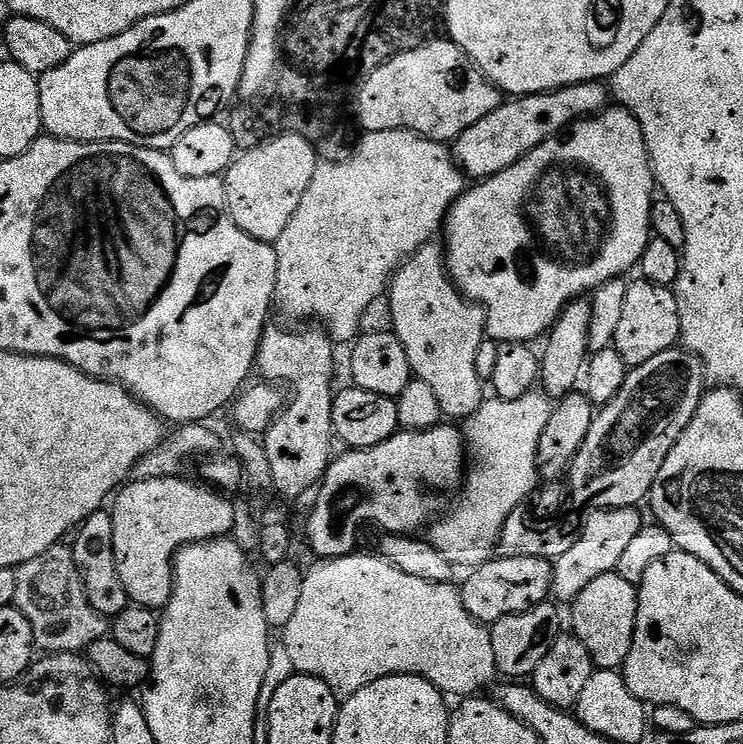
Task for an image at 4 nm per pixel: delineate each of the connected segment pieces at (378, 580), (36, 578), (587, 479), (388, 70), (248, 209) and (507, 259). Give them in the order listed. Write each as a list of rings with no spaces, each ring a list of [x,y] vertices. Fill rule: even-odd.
[[[383,555],[376,556],[340,556],[324,558],[311,569],[305,571],[302,582],[302,598],[298,601],[294,615],[290,622],[282,629],[284,636],[284,652],[288,660],[293,664],[297,673],[313,676],[322,682],[326,682],[337,694],[351,694],[362,690],[362,686],[370,686],[370,682],[378,682],[378,678],[387,676],[420,676],[423,680],[429,680],[433,686],[449,697],[472,698],[480,692],[492,679],[497,679],[496,663],[494,662],[494,642],[491,631],[480,621],[468,613],[460,597],[460,588],[455,583],[439,584],[438,582],[426,582],[426,578],[414,578],[414,574],[406,574],[398,570],[391,562],[384,559]]]
[[[63,543],[55,544],[53,548],[46,550],[46,554],[38,554],[38,558],[30,558],[30,562],[21,564],[15,569],[15,573],[18,590],[14,606],[26,618],[26,622],[30,622],[37,649],[45,648],[43,651],[48,654],[80,654],[94,642],[109,635],[109,621],[98,614],[98,610],[94,610],[90,598],[86,596],[71,547]]]
[[[677,346],[650,358],[650,362],[642,362],[642,366],[631,369],[628,377],[622,382],[622,390],[611,402],[603,405],[593,415],[590,434],[586,434],[586,442],[572,459],[572,466],[566,473],[568,485],[564,488],[564,497],[555,496],[552,492],[544,492],[535,497],[536,504],[525,502],[520,504],[506,518],[504,529],[500,535],[498,552],[500,556],[525,556],[526,558],[542,558],[556,561],[580,537],[579,529],[582,517],[589,510],[597,508],[636,508],[647,501],[652,494],[654,478],[658,478],[658,470],[662,470],[662,462],[666,462],[666,454],[674,450],[682,430],[694,418],[705,394],[706,364],[695,351],[687,352],[684,346]]]
[[[429,39],[420,48],[393,56],[381,68],[376,68],[361,83],[358,95],[354,100],[354,112],[360,115],[360,124],[365,133],[385,132],[403,128],[405,132],[417,132],[428,140],[454,142],[474,122],[482,122],[486,114],[490,114],[502,103],[502,93],[483,72],[477,70],[467,54],[453,44],[451,39]]]
[[[274,136],[256,148],[241,151],[222,177],[230,218],[251,240],[275,245],[282,230],[290,226],[317,163],[312,144],[301,136]]]
[[[619,106],[609,107],[607,110],[582,120],[577,120],[569,128],[556,136],[551,136],[542,142],[530,154],[526,154],[514,166],[502,170],[498,174],[479,181],[475,186],[469,187],[463,196],[456,199],[452,209],[448,211],[446,233],[446,263],[448,271],[457,288],[464,293],[467,299],[481,305],[486,317],[486,332],[491,339],[497,342],[505,340],[519,340],[521,342],[535,341],[535,336],[547,333],[556,322],[558,306],[571,304],[573,300],[591,293],[607,280],[623,277],[637,267],[646,250],[650,239],[648,231],[652,228],[652,191],[657,191],[658,185],[652,174],[652,163],[648,160],[648,147],[642,134],[642,126],[631,114]]]

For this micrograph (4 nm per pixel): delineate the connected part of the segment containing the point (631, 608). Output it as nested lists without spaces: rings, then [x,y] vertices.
[[[617,572],[602,574],[602,578],[594,578],[576,600],[571,601],[571,631],[590,650],[593,665],[600,670],[623,669],[626,658],[630,654],[630,646],[634,642],[634,626],[638,614],[637,585],[626,582]]]

